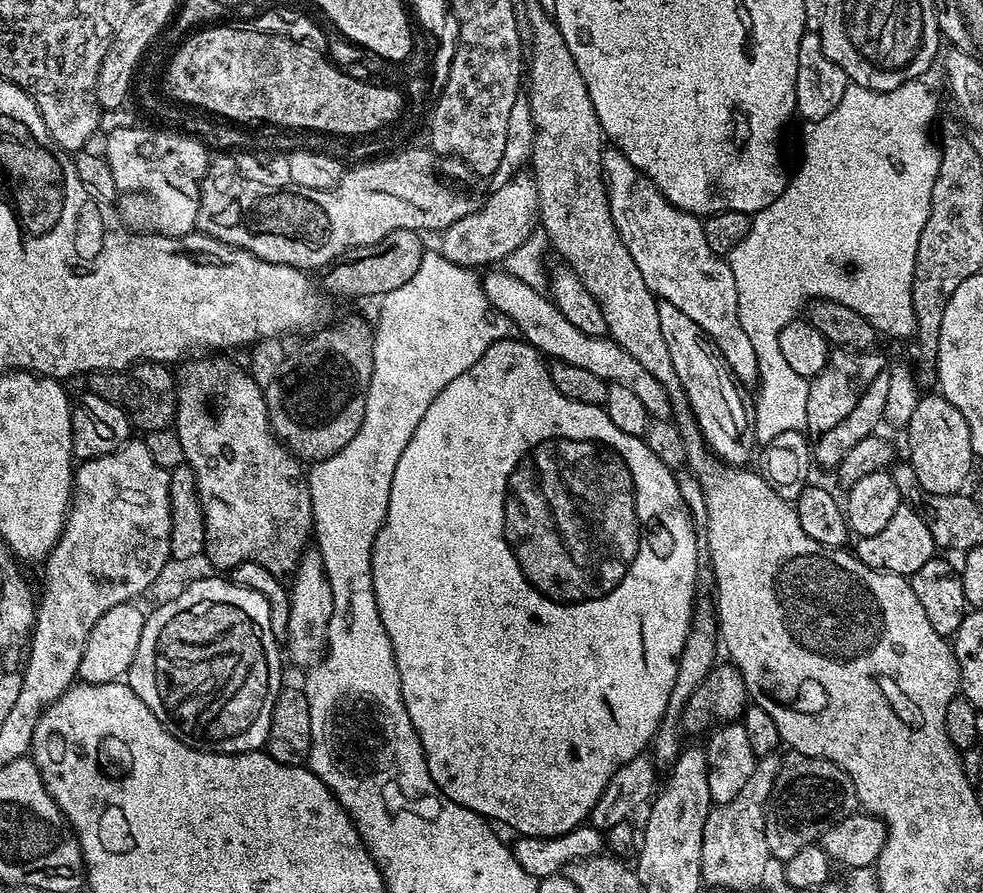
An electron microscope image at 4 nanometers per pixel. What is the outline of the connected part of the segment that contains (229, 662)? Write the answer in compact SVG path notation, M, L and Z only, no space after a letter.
M224 578L224 580L196 580L189 588L184 588L177 594L173 600L165 602L161 608L156 608L147 613L147 620L142 626L142 636L139 639L138 648L134 652L134 660L129 667L126 675L126 682L134 690L134 694L138 694L138 698L142 698L142 702L146 702L146 706L150 706L152 713L158 718L158 722L162 722L162 726L166 726L166 730L170 734L174 734L174 738L178 738L184 744L188 744L191 748L200 748L203 752L255 752L263 749L268 742L268 735L270 734L270 714L274 714L274 702L278 698L280 689L282 687L282 681L280 681L280 656L282 660L282 648L278 645L278 638L274 634L274 630L270 630L270 606L266 602L266 598L261 592L255 592L249 588L245 588L243 584L234 584L231 579Z

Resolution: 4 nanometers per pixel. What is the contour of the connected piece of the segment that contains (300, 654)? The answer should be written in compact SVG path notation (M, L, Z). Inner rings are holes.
M316 546L301 552L295 572L290 576L290 591L288 593L290 618L288 619L288 634L286 637L286 656L293 660L303 670L311 669L320 663L322 653L328 647L328 627L332 613L332 591L326 578L322 554Z

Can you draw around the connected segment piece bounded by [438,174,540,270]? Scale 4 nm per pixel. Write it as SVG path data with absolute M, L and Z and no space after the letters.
M517 174L503 181L499 187L500 189L493 196L491 193L485 199L477 212L466 214L466 218L458 218L458 222L454 222L449 228L445 228L439 237L439 240L441 240L440 245L438 245L438 251L451 264L463 266L469 270L475 269L477 267L475 264L499 265L496 264L499 260L500 263L507 261L508 255L514 250L518 250L518 246L522 246L522 242L526 242L537 231L540 203L538 202L535 179L528 174Z

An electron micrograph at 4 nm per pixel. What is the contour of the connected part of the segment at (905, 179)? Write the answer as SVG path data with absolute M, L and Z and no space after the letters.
M909 82L898 86L894 90L889 92L875 92L869 88L863 88L857 84L849 83L846 94L842 94L842 102L838 102L838 106L834 106L834 110L830 110L830 114L826 114L826 118L818 118L817 120L811 121L807 125L808 128L804 132L804 157L800 160L800 165L796 168L796 173L791 173L790 179L785 183L782 194L778 198L774 198L774 202L770 202L770 206L766 206L761 212L755 213L752 216L752 225L750 230L746 234L746 238L742 238L742 242L738 242L738 246L734 246L734 250L728 254L728 261L731 266L731 273L734 274L734 282L738 289L738 314L739 322L742 323L742 330L746 331L747 336L750 339L750 343L753 345L756 370L757 370L757 386L758 400L756 402L756 412L754 408L753 413L753 431L756 433L756 441L759 445L766 445L770 443L774 438L778 438L778 434L786 434L786 430L794 430L795 432L804 432L807 429L808 423L806 422L806 398L808 397L808 385L809 381L804 379L801 374L796 374L794 369L787 364L786 360L782 356L782 352L779 349L779 338L778 334L780 328L786 326L791 320L797 319L801 315L802 309L809 302L813 300L833 300L834 302L842 302L842 306L850 306L850 310L858 310L858 314L862 314L867 320L872 321L873 326L876 327L877 333L883 334L884 332L888 336L908 336L911 337L916 330L916 319L914 318L914 302L912 301L912 283L914 282L914 258L918 254L918 238L922 234L922 226L926 226L926 218L930 214L930 198L934 194L934 178L938 178L938 166L940 165L940 145L934 139L934 121L937 119L936 116L936 100L932 97L930 89L924 85L924 82Z

